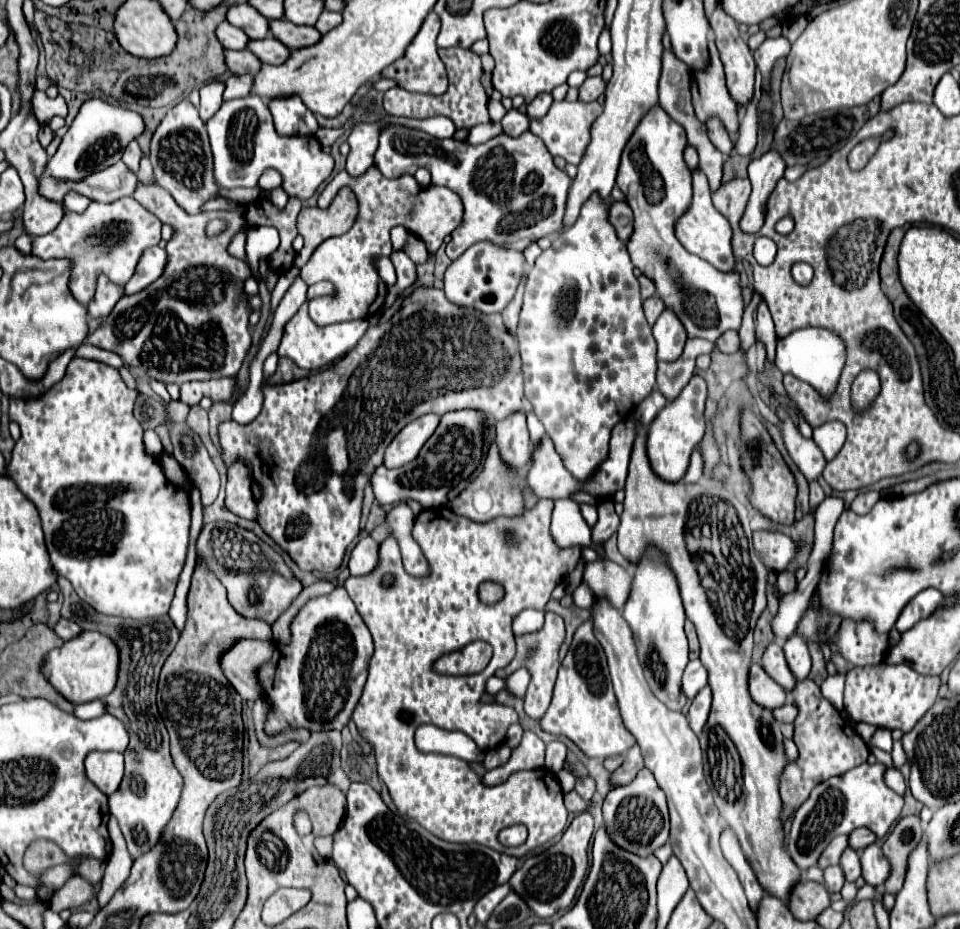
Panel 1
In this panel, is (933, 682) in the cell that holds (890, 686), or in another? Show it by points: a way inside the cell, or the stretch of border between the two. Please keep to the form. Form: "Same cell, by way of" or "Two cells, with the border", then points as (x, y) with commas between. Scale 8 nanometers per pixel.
Same cell, by way of (887, 700), (923, 702)

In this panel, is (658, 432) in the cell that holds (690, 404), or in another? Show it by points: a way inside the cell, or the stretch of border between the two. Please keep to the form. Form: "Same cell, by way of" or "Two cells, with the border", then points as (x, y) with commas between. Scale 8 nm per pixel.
Same cell, by way of (671, 416)

